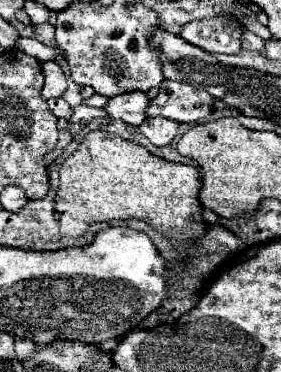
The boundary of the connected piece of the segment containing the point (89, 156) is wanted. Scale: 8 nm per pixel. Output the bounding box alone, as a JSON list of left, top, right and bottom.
[55,130,205,242]

